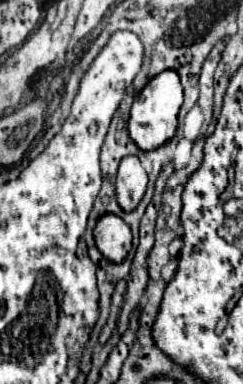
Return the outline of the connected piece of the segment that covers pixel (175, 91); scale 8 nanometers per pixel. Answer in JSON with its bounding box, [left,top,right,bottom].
[129,70,183,152]

